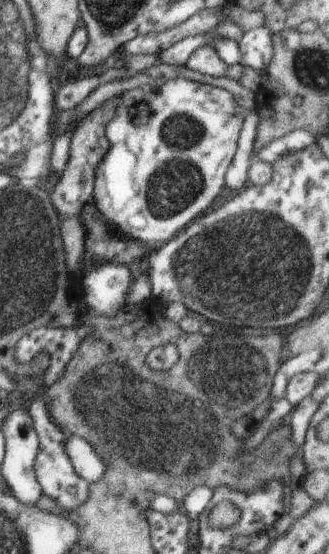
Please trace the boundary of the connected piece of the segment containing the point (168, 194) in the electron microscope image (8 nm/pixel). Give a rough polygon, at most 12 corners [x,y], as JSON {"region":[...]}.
{"region":[[181,77],[120,95],[91,200],[166,244],[225,187],[246,109]]}

